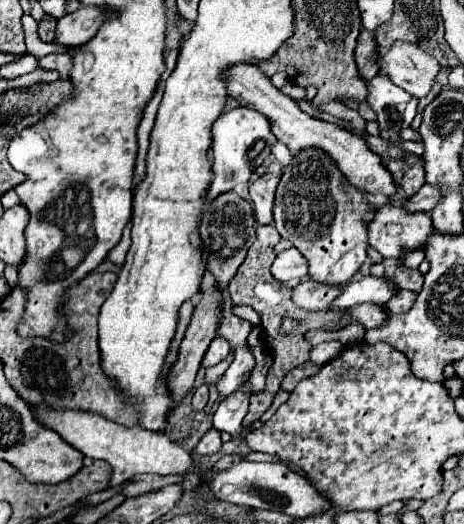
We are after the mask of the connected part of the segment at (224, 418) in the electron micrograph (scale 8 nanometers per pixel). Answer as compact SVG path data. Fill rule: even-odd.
M246 380L220 402L218 410L214 412L214 428L232 434L232 438L238 438L244 430L242 420L248 412L248 398L250 398L250 382Z

